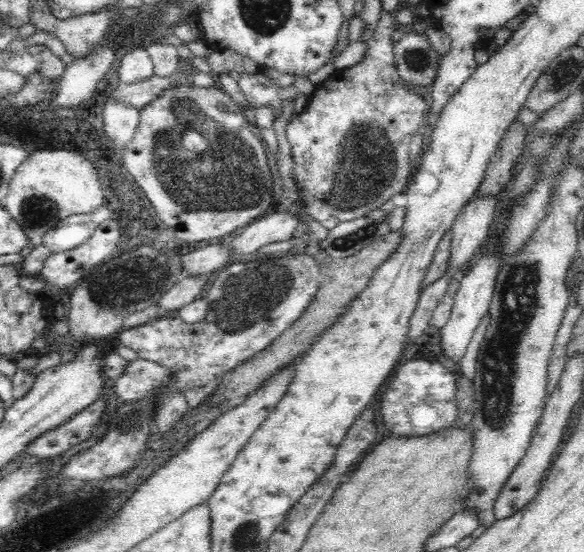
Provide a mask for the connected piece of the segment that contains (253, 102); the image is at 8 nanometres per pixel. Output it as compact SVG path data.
M260 71L255 74L240 75L238 86L243 93L243 99L246 99L246 103L249 103L249 107L271 105L271 107L274 107L276 115L279 115L279 107L281 107L283 99L289 99L289 97L293 97L300 92L291 84L287 88L286 94L280 95L279 86Z

